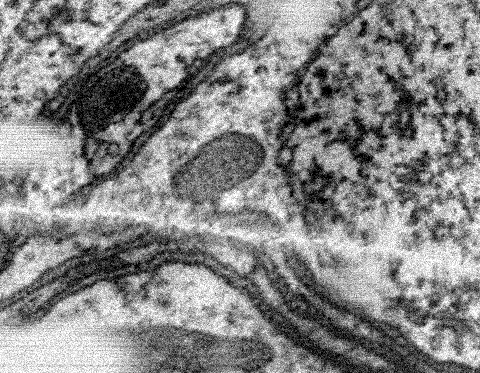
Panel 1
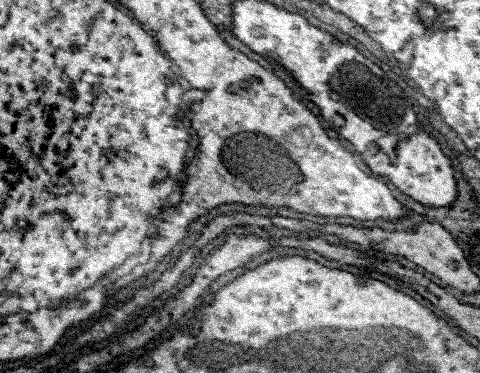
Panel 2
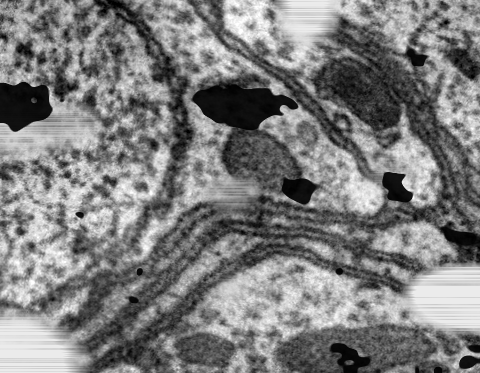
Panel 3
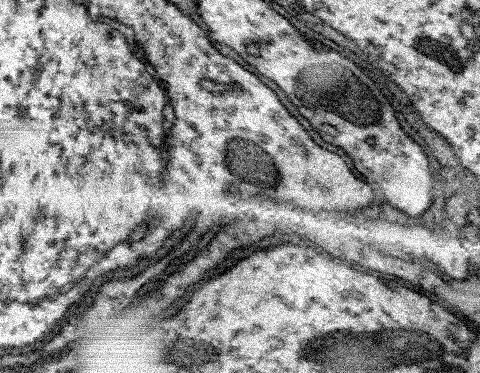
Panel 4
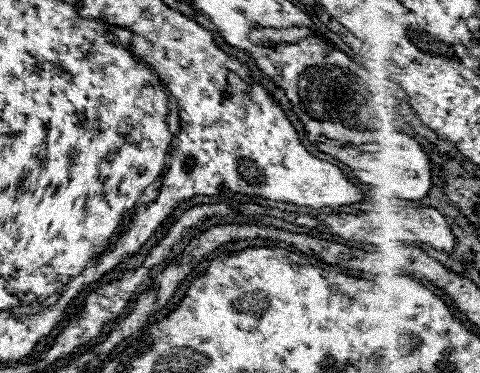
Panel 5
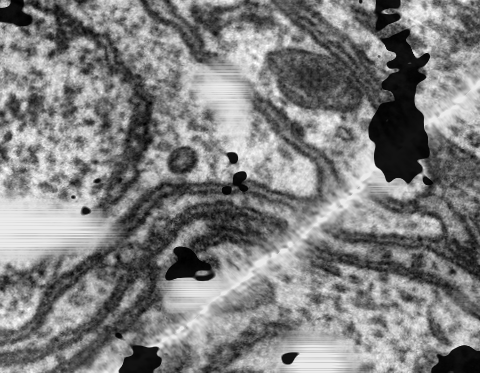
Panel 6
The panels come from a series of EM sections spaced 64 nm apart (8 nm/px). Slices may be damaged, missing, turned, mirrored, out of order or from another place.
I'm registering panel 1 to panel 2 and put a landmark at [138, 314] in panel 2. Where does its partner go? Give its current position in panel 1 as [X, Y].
[335, 313]

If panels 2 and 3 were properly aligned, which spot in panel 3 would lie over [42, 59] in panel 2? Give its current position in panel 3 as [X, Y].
[38, 54]

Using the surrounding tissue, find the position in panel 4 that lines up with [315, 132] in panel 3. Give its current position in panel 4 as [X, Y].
[303, 137]

